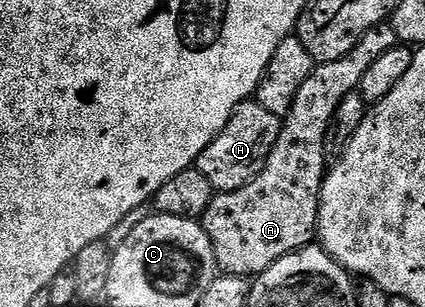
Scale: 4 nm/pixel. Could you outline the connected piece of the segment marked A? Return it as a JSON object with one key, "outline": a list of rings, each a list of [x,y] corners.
{"outline":[[[384,22],[365,33],[345,58],[337,58],[337,62],[316,64],[309,78],[305,78],[297,99],[293,101],[289,114],[283,120],[283,128],[269,154],[266,168],[261,170],[257,178],[253,178],[253,182],[241,186],[241,190],[220,192],[211,199],[201,223],[205,234],[209,234],[215,263],[222,275],[248,278],[260,276],[262,272],[269,270],[269,266],[273,266],[273,262],[285,258],[299,248],[308,247],[316,239],[319,226],[319,195],[323,189],[324,175],[329,168],[329,162],[323,153],[325,130],[329,130],[334,121],[337,106],[341,106],[341,98],[358,89],[361,78],[365,78],[365,70],[369,70],[369,66],[373,66],[373,62],[377,62],[377,58],[381,58],[385,50],[398,47],[400,43],[397,33],[393,31],[390,22]]]}

